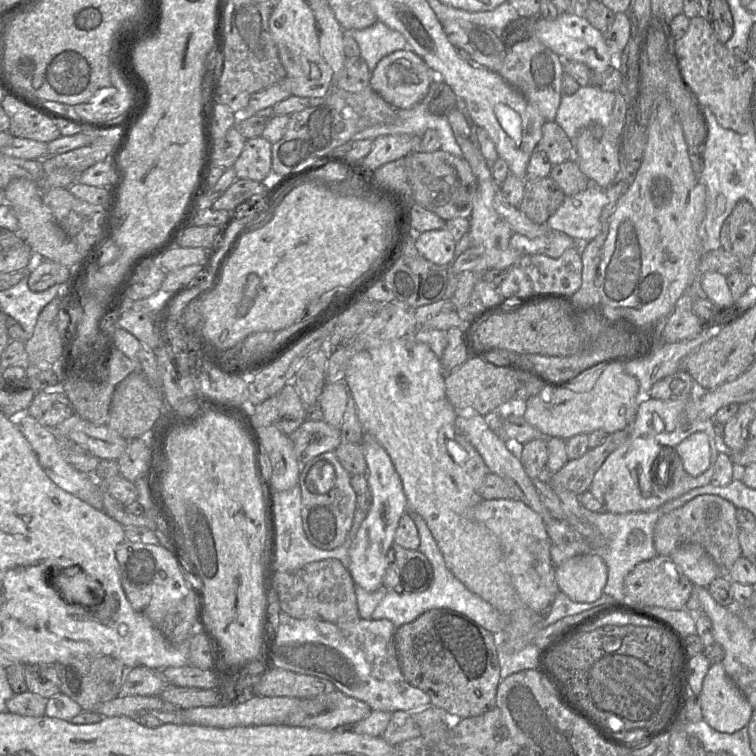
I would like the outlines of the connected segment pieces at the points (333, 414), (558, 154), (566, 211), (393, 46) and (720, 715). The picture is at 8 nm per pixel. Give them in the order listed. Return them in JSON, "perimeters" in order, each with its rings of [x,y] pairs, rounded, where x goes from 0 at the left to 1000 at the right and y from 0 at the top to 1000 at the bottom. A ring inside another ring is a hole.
{"perimeters":[[[[456,503],[430,508],[421,526],[427,545],[427,556],[438,563],[450,567],[459,529],[459,509]]],[[[721,161],[717,181],[710,196],[716,198],[730,218],[758,209],[758,189],[735,161]]],[[[778,238],[776,249],[757,259],[747,259],[743,270],[725,288],[721,298],[741,306],[766,321],[778,321],[795,307],[794,284],[804,262],[795,250]]],[[[503,28],[476,40],[455,40],[462,45],[476,65],[476,74],[485,83],[491,97],[499,83],[511,73],[541,65],[533,46]]],[[[955,876],[939,881],[923,922],[930,952],[950,968],[968,971],[993,951],[996,937],[962,894]]]]}

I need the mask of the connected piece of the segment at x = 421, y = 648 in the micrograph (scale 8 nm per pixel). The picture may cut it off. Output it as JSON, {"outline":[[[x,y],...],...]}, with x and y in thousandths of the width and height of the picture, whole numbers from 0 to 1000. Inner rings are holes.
{"outline":[[[591,804],[566,807],[524,832],[522,852],[536,898],[563,915],[573,934],[589,939],[601,950],[634,947],[653,934],[663,901],[655,841],[620,816]]]}

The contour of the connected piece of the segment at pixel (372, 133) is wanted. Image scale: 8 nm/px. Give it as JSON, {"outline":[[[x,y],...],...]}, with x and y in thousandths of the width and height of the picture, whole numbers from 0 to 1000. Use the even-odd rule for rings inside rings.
{"outline":[[[577,102],[569,112],[565,126],[550,139],[541,144],[525,144],[525,155],[517,163],[501,164],[472,175],[463,189],[489,184],[495,185],[507,179],[538,177],[558,181],[563,172],[578,173],[582,197],[603,208],[611,208],[611,198],[604,190],[601,176],[590,152],[569,149],[566,139],[574,128],[583,104]]]}

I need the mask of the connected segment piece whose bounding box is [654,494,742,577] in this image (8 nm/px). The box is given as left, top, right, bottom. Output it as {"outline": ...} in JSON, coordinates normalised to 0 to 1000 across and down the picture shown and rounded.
{"outline":[[[925,655],[869,689],[865,698],[865,722],[874,735],[886,733],[898,722],[911,718],[927,721],[952,750],[958,762],[972,742],[981,735],[978,720],[978,692],[974,685],[975,671],[948,655]]]}

